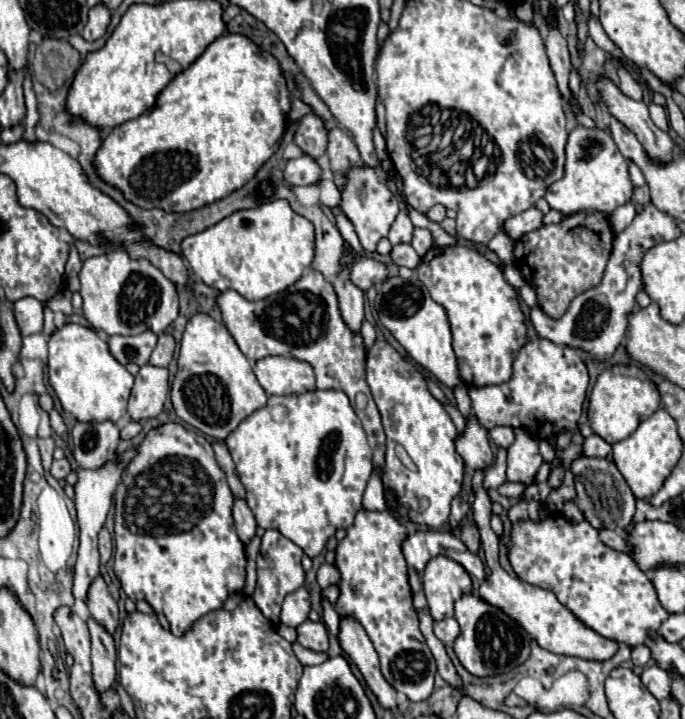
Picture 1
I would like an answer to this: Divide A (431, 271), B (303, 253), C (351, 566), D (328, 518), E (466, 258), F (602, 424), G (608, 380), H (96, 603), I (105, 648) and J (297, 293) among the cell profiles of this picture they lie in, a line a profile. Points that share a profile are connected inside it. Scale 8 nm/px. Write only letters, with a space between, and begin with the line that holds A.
A E
B
C
D
F G
H
I
J

